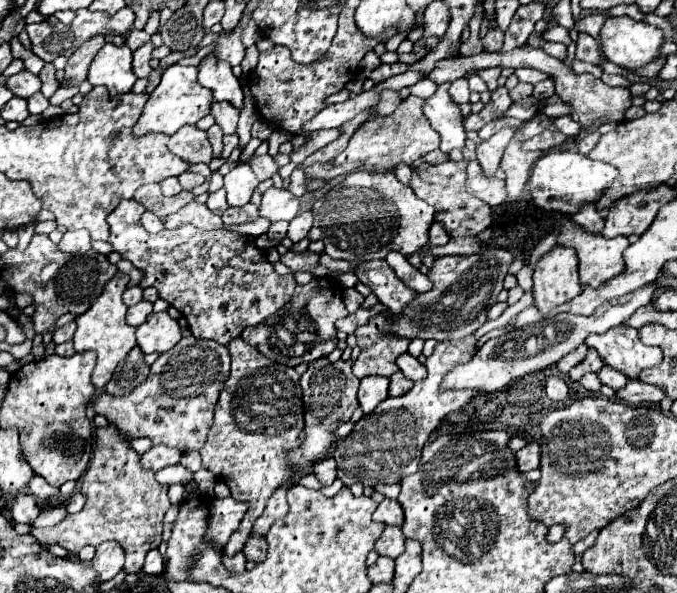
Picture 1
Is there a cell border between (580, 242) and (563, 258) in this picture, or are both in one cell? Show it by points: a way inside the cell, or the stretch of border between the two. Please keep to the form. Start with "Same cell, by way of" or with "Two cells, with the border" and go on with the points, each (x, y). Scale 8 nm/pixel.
Two cells, with the border (557, 246), (563, 248), (571, 247), (572, 249), (574, 249), (578, 260), (579, 280), (583, 286)

